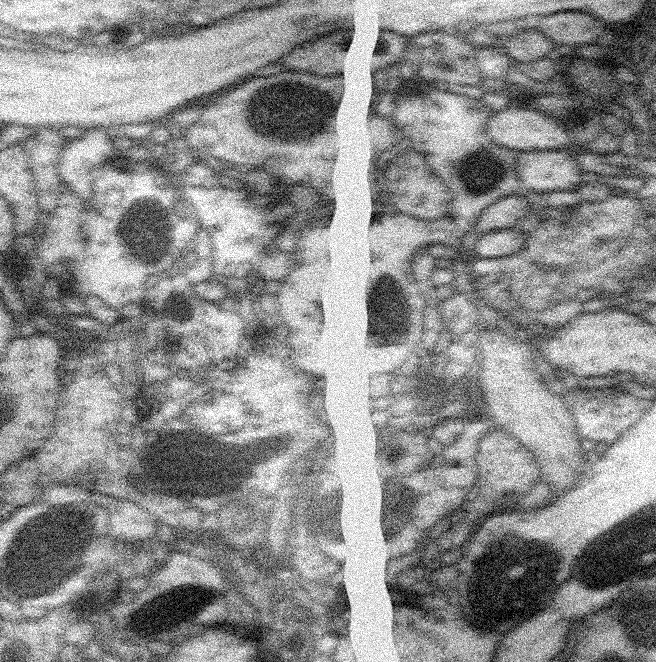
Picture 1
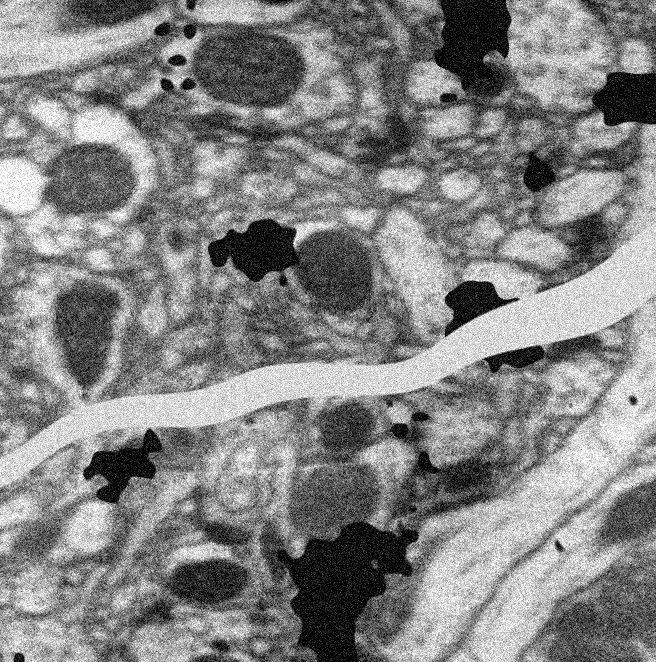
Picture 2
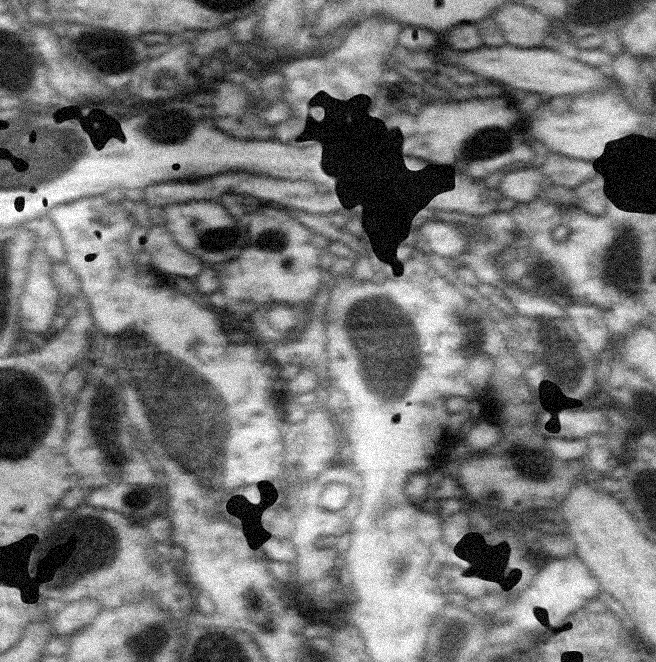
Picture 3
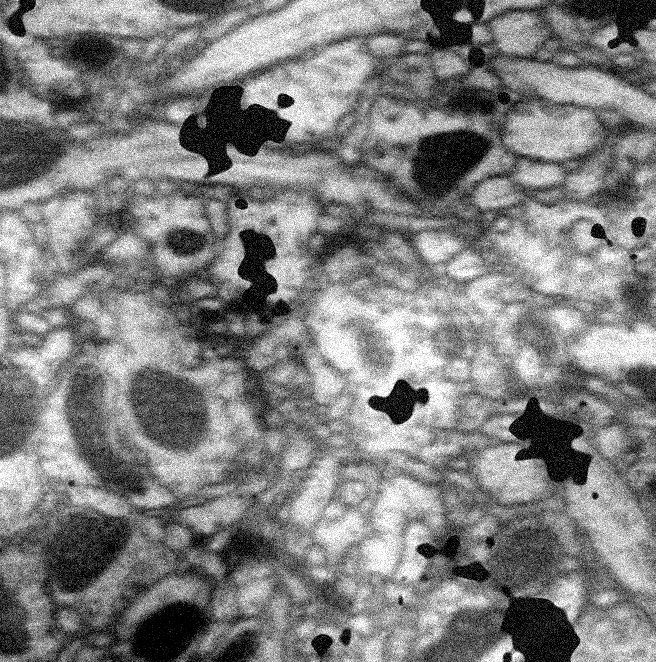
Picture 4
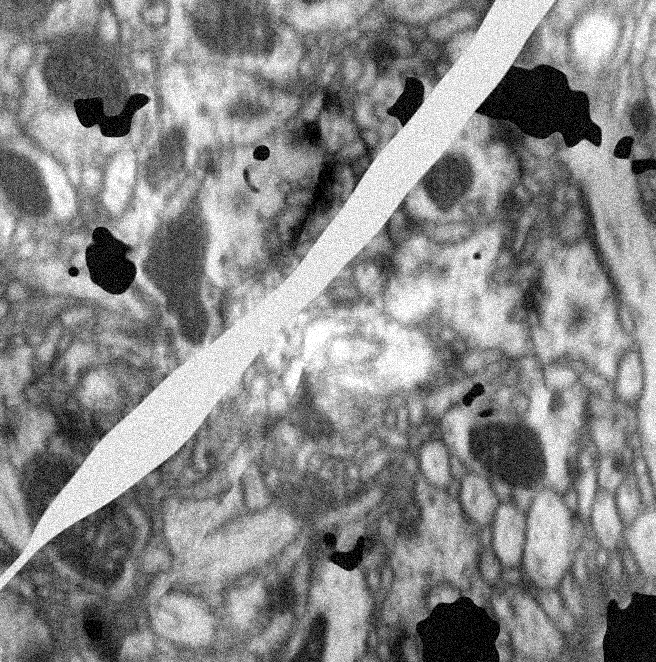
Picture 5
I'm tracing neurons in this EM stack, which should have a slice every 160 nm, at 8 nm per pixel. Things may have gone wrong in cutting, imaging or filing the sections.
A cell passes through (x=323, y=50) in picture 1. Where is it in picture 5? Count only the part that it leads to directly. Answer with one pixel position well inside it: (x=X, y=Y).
(x=628, y=388)

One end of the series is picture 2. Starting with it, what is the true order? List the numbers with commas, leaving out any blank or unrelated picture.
2, 1, 5, 4, 3

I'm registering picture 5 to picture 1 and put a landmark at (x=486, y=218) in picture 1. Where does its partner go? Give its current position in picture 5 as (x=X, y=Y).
(x=460, y=466)

